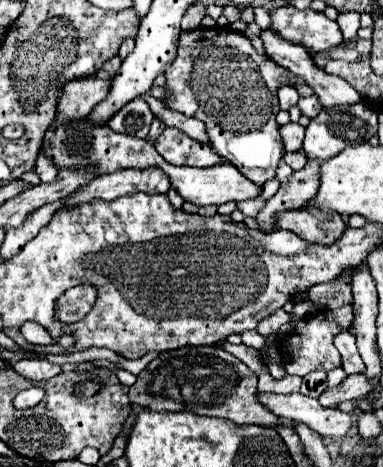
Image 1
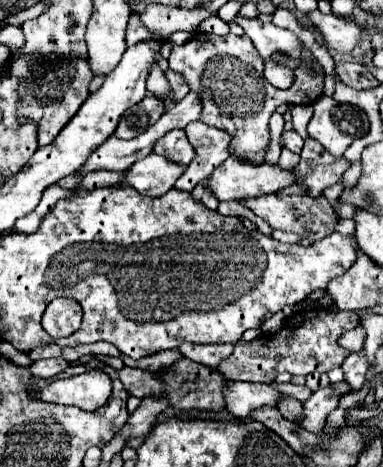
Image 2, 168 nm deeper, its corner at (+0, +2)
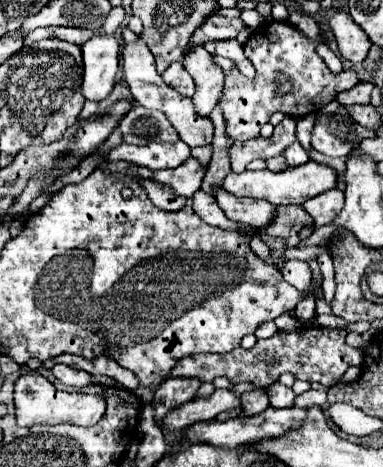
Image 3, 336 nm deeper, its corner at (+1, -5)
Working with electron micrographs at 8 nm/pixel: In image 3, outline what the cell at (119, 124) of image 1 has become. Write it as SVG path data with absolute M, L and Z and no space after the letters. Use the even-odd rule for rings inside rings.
M143 106L131 108L131 112L127 112L127 116L123 116L123 120L119 122L119 128L123 132L123 140L135 146L179 140L179 134L163 112L147 110Z

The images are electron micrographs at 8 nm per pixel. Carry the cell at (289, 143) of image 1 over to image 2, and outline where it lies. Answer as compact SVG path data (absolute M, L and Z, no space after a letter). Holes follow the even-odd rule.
M294 129L282 133L282 143L284 143L286 149L290 149L290 151L294 151L294 153L300 153L300 151L302 151L302 145L304 145L302 137L300 137Z

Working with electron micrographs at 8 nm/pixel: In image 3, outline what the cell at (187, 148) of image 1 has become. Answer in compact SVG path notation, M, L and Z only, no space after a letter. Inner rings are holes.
M151 142L147 146L131 146L131 144L119 144L113 150L105 154L103 162L117 162L125 160L137 166L145 166L149 170L165 170L165 168L175 168L183 164L191 156L191 148L179 142Z

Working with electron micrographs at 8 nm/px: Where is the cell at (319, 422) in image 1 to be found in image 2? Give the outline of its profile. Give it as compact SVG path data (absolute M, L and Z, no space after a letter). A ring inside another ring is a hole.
M234 381L226 391L226 405L234 417L248 417L252 411L272 407L282 401L282 393L266 383Z

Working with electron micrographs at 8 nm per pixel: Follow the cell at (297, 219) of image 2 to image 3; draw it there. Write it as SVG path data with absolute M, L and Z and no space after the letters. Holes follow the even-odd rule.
M221 186L213 192L219 208L225 212L229 220L249 224L253 228L263 228L273 220L275 206L267 200L255 200L255 198L237 198L225 192Z

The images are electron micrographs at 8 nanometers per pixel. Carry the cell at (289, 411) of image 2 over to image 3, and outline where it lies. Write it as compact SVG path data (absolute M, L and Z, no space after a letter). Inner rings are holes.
M275 382L271 386L267 386L267 394L269 394L269 402L273 408L291 408L293 406L293 390L283 386L281 382Z

